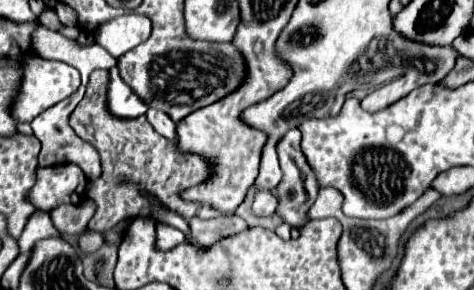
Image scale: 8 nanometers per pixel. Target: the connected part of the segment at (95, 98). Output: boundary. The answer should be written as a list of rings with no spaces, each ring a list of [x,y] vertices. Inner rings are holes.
[[[93,71],[81,103],[69,117],[69,125],[75,129],[75,133],[97,147],[103,165],[101,177],[87,185],[87,197],[97,203],[97,211],[89,221],[89,229],[105,233],[125,217],[149,217],[149,203],[143,197],[143,191],[153,193],[155,197],[159,197],[159,201],[171,207],[171,211],[181,213],[185,219],[193,217],[199,205],[183,201],[179,193],[207,179],[209,163],[199,155],[179,153],[175,141],[169,141],[163,135],[155,133],[147,117],[139,119],[113,117],[105,107],[105,93],[107,71]]]

